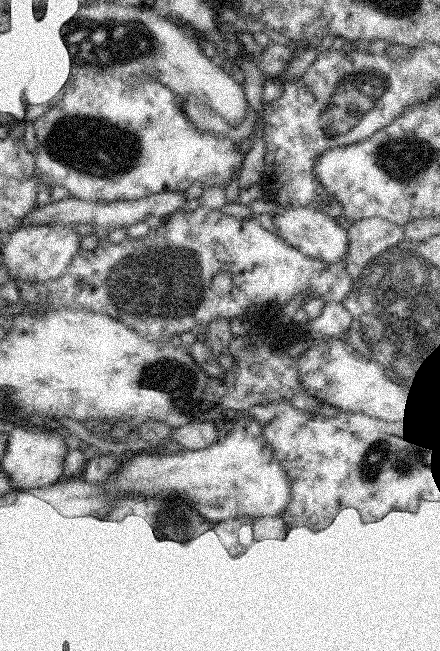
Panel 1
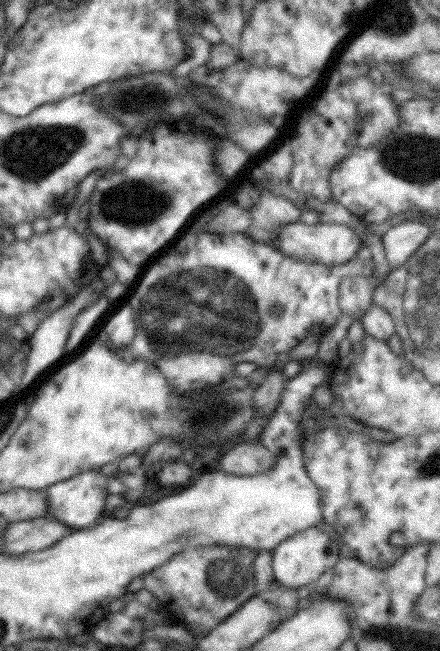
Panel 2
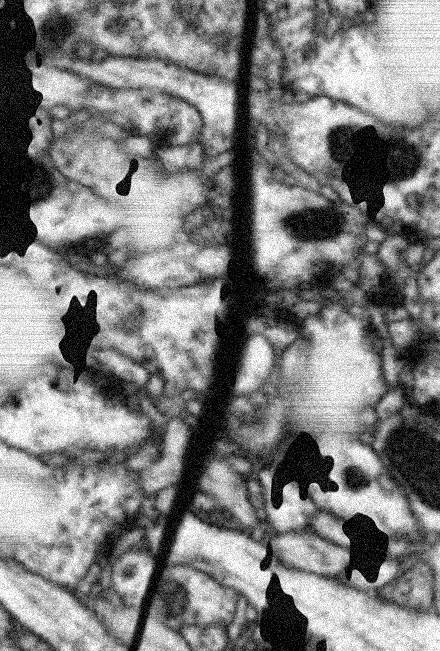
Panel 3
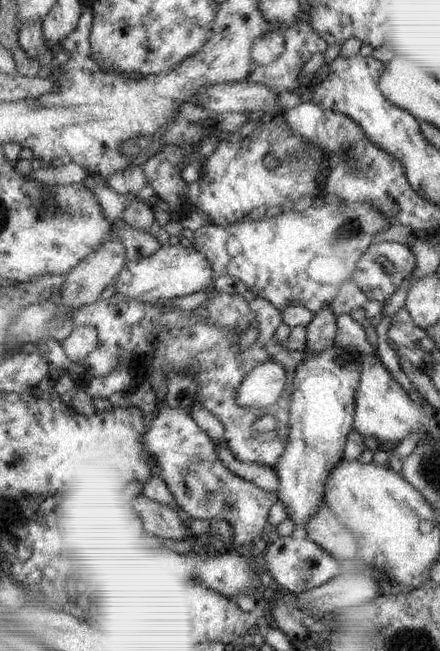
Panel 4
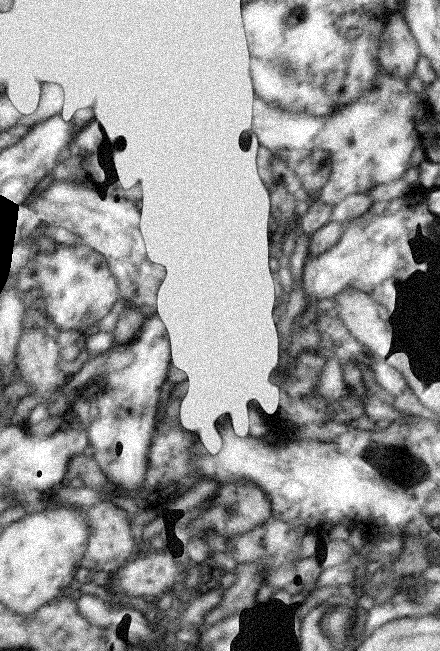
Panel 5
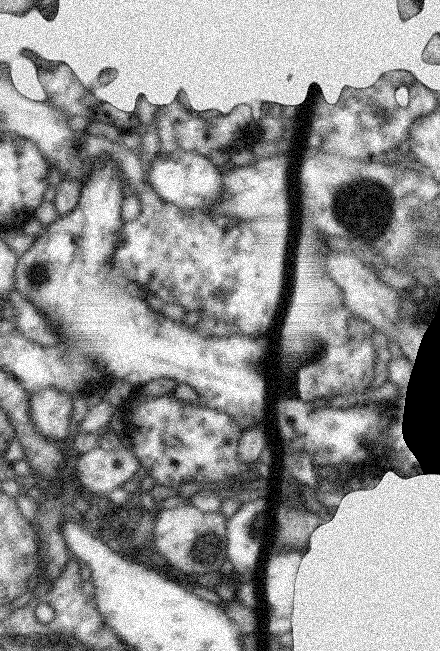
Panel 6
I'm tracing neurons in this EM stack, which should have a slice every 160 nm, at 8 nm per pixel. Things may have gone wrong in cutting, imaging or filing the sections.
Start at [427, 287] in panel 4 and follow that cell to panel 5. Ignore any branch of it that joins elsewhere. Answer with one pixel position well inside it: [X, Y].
[37, 357]

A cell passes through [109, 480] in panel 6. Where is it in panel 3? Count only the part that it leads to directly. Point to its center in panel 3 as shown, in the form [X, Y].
[303, 550]

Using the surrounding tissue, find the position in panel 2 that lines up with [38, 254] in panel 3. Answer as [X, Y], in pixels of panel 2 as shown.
[383, 216]

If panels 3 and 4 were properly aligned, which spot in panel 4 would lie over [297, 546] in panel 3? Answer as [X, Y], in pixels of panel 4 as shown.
[304, 559]

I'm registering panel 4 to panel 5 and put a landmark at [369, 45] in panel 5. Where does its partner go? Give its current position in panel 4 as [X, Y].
[90, 30]

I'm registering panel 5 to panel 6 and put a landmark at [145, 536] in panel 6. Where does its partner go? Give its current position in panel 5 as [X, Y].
[213, 637]

